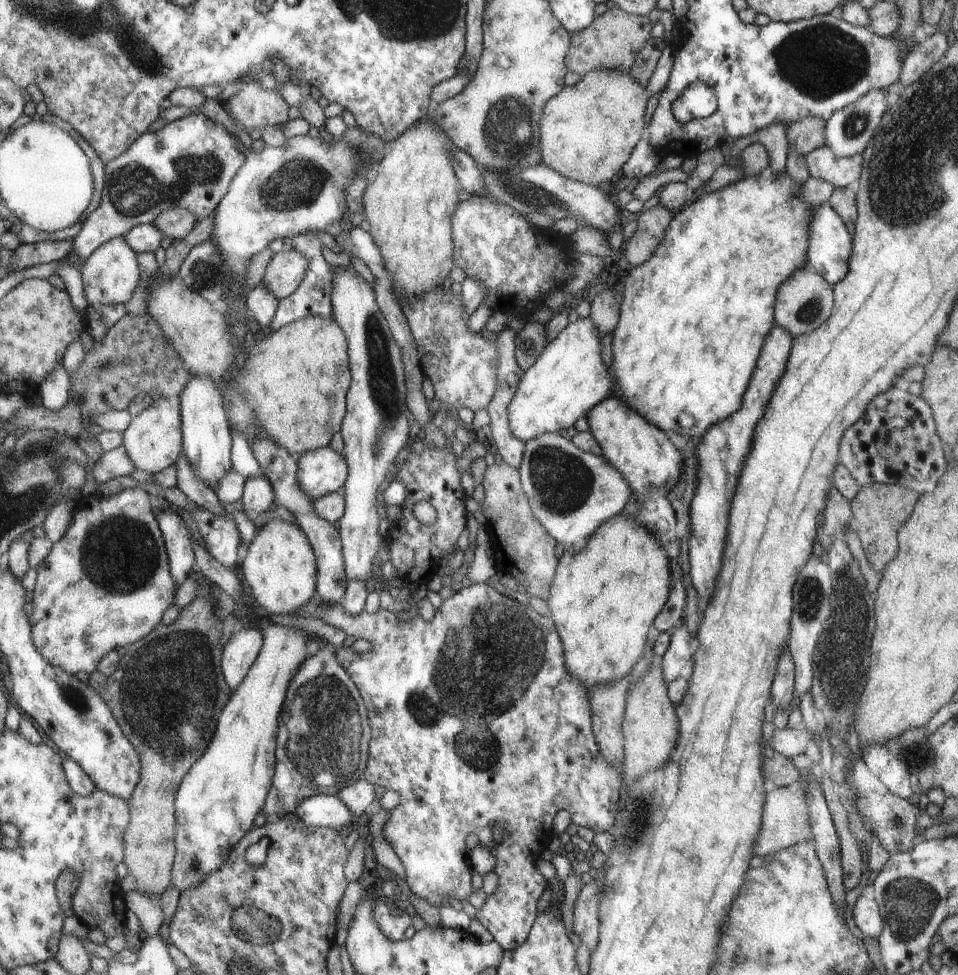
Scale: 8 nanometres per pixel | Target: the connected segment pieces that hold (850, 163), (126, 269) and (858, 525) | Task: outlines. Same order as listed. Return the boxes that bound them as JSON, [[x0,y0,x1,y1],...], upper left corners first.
[[805,145,861,189],[83,235,140,304],[849,483,918,574]]

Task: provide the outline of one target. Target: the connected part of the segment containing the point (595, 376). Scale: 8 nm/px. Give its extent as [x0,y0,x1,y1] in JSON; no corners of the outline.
[506,317,611,443]

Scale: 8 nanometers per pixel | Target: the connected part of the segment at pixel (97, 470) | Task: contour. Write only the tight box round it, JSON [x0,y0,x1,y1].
[92,445,135,484]

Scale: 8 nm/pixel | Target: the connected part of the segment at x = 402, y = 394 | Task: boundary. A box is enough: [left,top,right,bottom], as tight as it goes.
[331,267,409,587]

